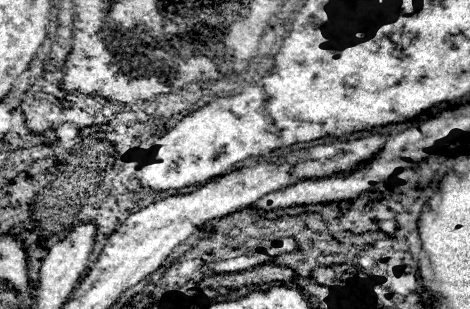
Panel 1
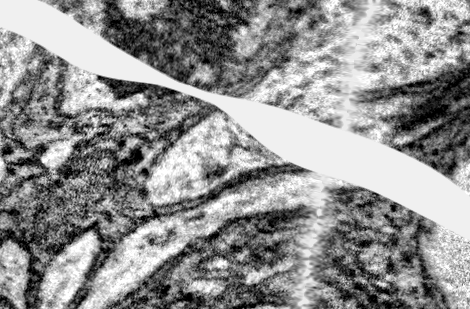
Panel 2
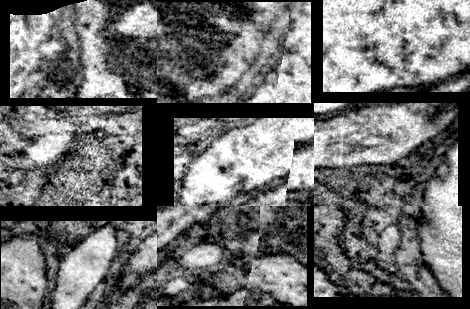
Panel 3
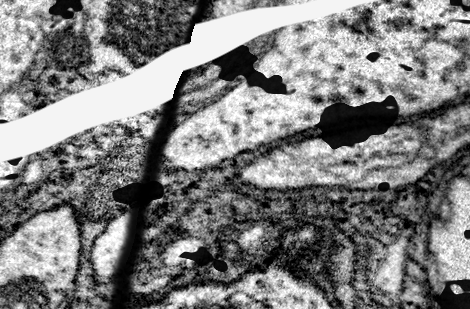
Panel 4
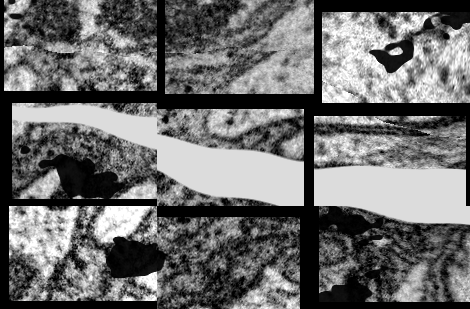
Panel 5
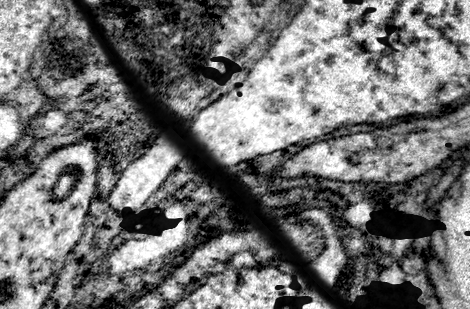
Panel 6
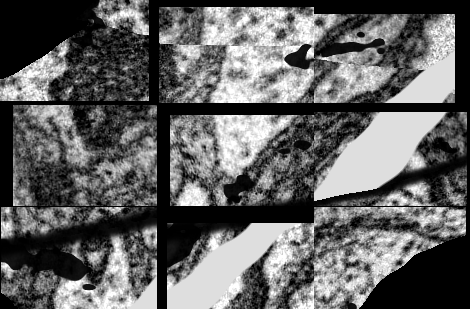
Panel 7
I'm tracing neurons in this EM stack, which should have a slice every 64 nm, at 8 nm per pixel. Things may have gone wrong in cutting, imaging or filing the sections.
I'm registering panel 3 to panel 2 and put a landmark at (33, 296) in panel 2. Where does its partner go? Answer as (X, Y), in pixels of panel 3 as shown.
(41, 304)

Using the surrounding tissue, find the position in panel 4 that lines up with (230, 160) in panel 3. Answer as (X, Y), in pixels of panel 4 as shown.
(197, 135)

